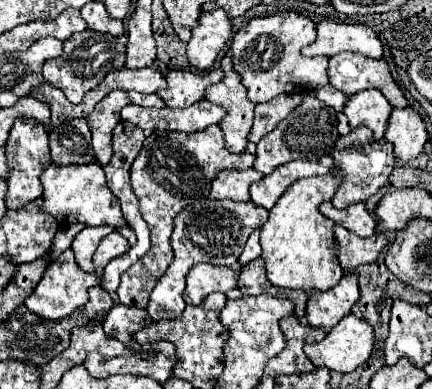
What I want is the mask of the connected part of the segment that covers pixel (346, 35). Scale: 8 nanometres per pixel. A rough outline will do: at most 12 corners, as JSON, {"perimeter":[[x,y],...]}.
{"perimeter":[[317,23],[303,55],[355,51],[383,57],[383,43],[367,25]]}

